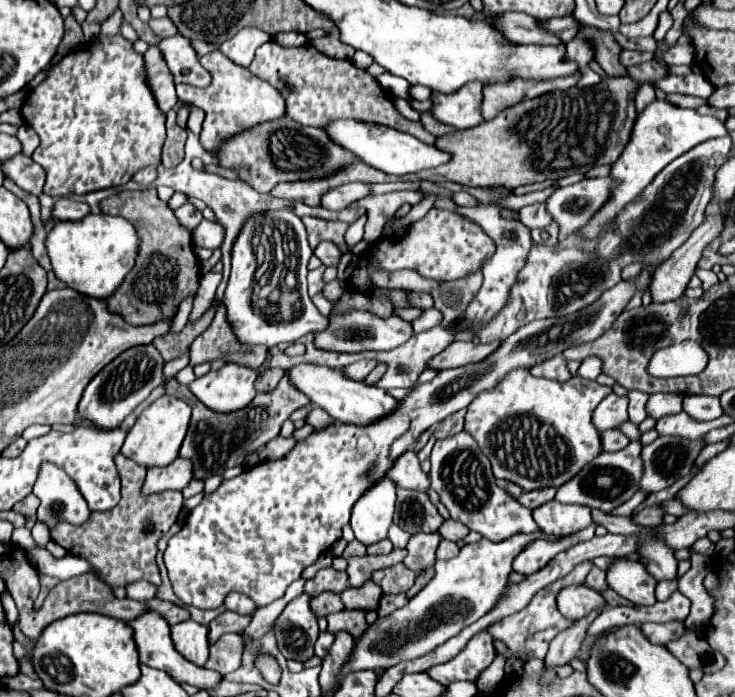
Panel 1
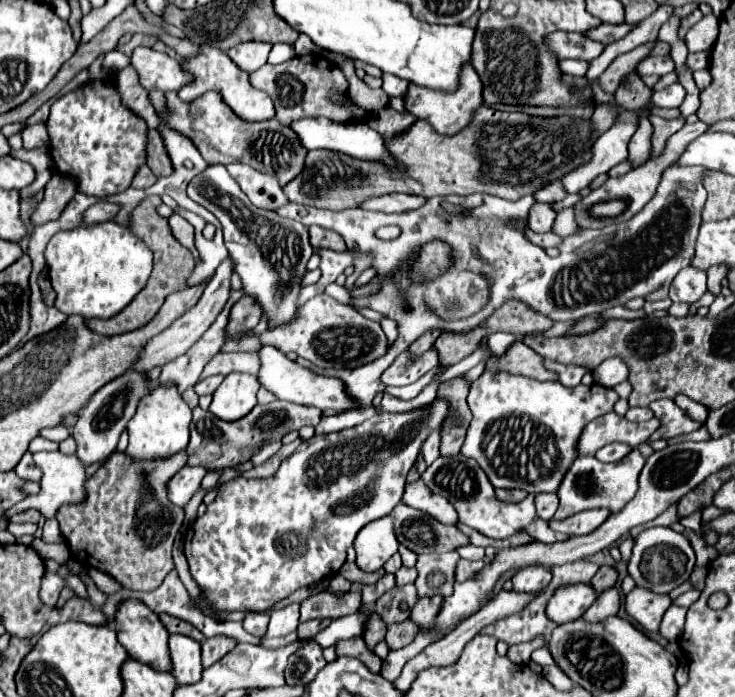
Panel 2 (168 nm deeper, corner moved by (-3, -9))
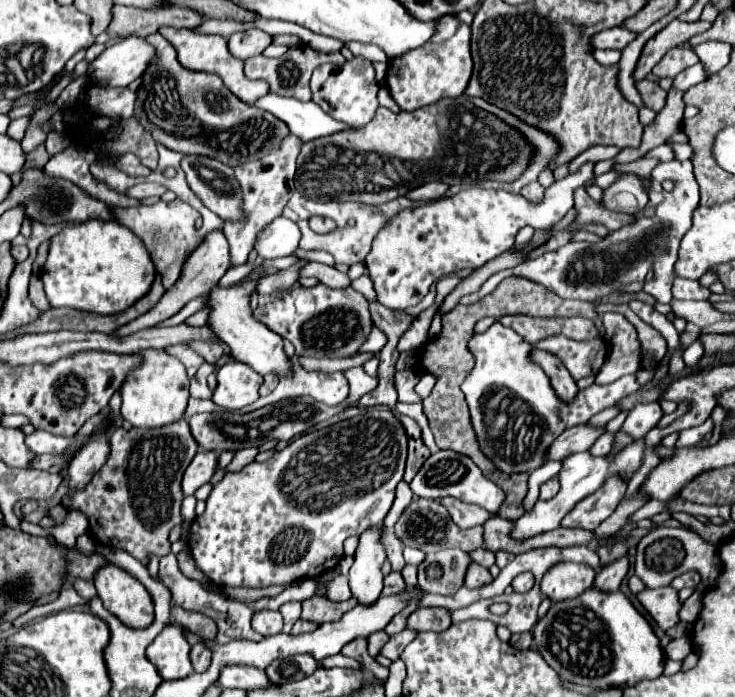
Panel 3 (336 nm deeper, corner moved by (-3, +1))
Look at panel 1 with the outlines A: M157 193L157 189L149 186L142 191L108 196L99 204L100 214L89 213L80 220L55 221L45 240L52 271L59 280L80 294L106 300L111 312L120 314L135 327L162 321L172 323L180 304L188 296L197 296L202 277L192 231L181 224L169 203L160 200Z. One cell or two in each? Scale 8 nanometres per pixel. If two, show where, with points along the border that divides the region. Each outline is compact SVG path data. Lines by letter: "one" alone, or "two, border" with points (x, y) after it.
A: two, border (101, 213), (123, 216), (133, 226), (138, 241), (132, 267), (107, 299)

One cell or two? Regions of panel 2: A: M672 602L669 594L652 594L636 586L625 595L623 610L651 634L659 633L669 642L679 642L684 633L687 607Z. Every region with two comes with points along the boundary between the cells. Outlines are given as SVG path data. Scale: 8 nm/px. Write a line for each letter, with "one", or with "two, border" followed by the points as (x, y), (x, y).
A: two, border (673, 604), (663, 613), (659, 623), (659, 632)

